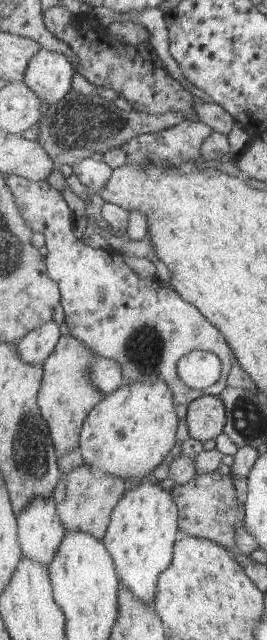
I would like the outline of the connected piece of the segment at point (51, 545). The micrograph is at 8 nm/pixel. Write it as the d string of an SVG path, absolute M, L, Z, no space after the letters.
M35 496L19 514L19 537L24 557L50 566L68 533L55 497Z

